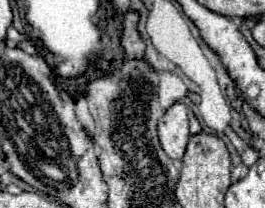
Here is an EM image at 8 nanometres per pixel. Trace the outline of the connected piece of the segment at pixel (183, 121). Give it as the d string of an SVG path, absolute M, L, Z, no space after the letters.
M175 102L159 120L159 140L169 158L181 160L189 140L189 108L183 102Z

